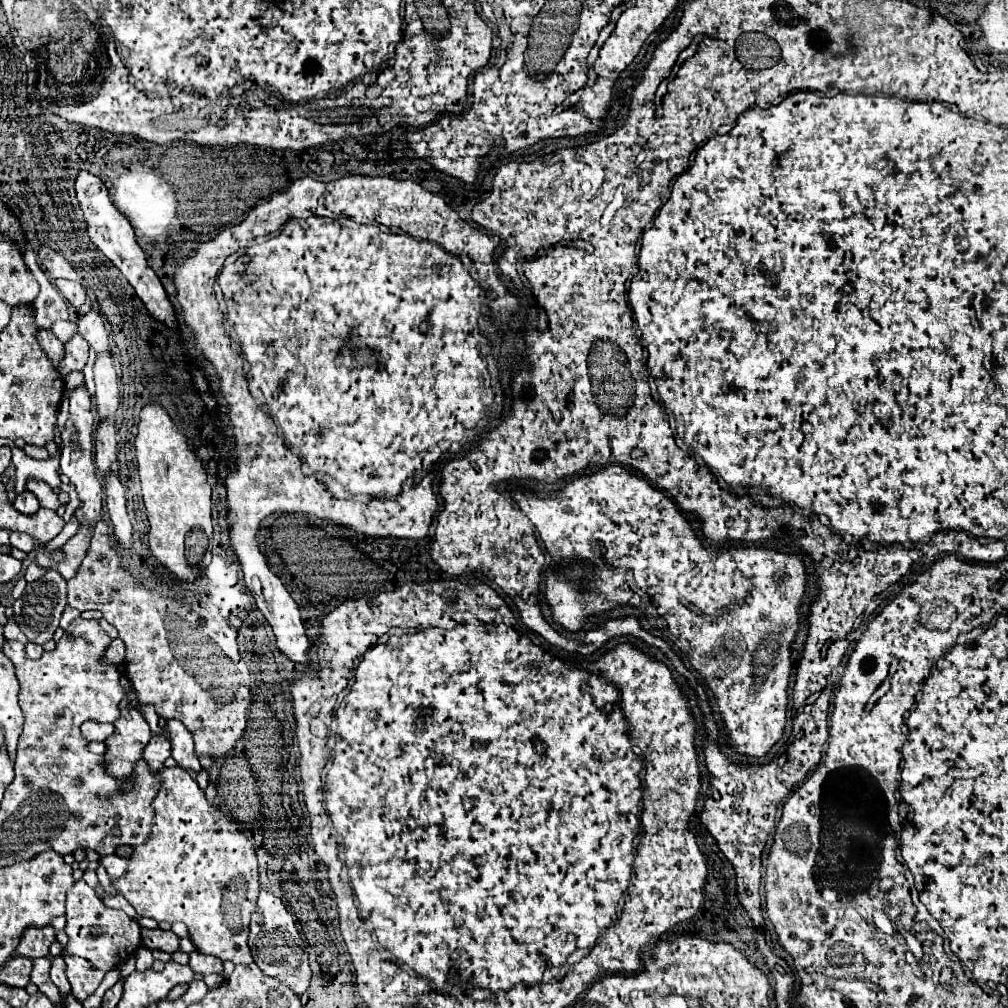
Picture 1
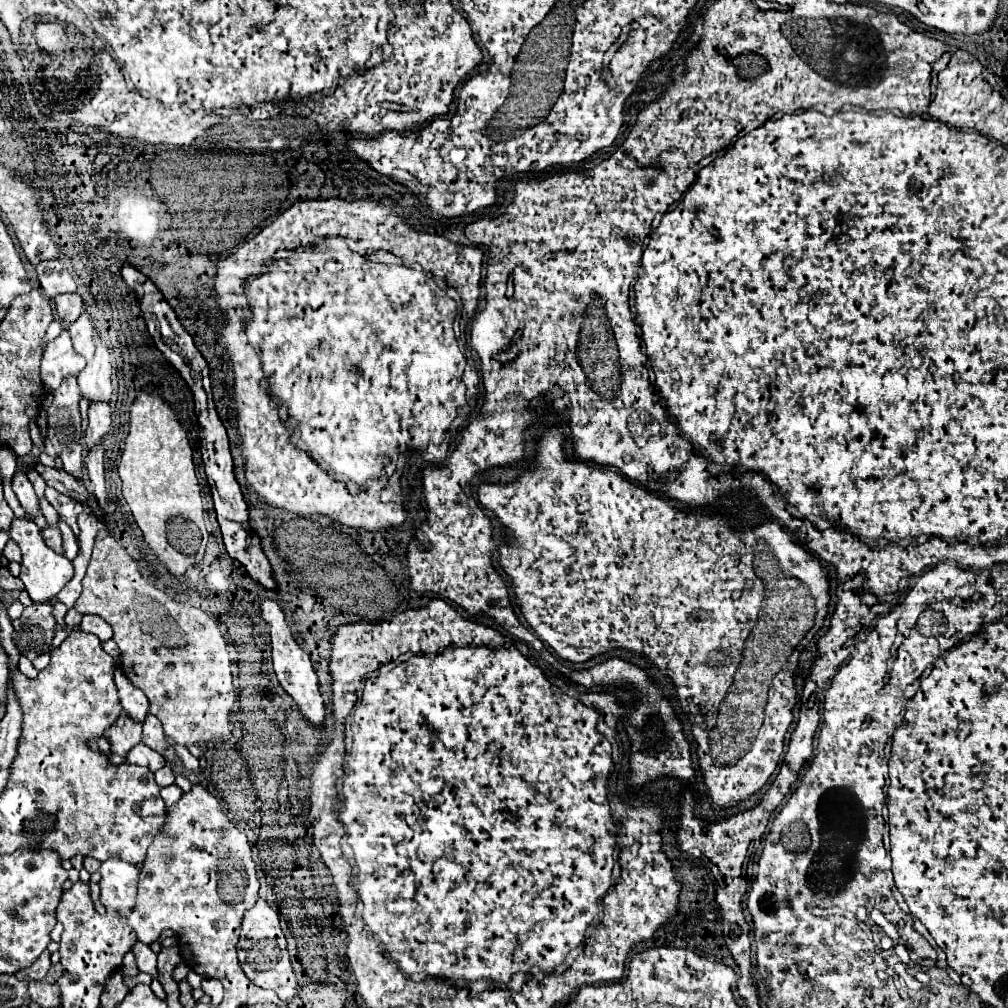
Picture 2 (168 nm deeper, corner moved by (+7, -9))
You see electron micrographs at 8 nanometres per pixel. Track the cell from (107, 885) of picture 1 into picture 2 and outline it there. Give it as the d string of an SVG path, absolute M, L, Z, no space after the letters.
M135 943L132 947L132 952L135 954L140 972L145 972L153 978L158 978L157 955L151 950L150 946L144 943Z

